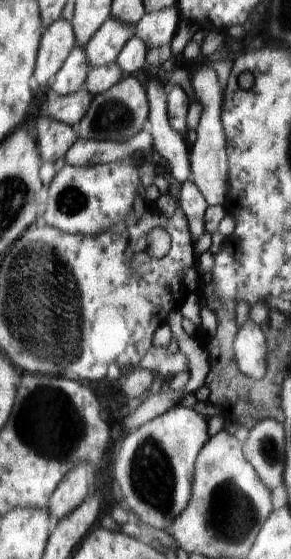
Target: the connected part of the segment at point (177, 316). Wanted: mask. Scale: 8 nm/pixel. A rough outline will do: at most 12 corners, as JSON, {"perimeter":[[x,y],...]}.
{"perimeter":[[181,310],[170,316],[170,329],[188,359],[187,388],[205,384],[209,354],[203,337],[182,330]]}

